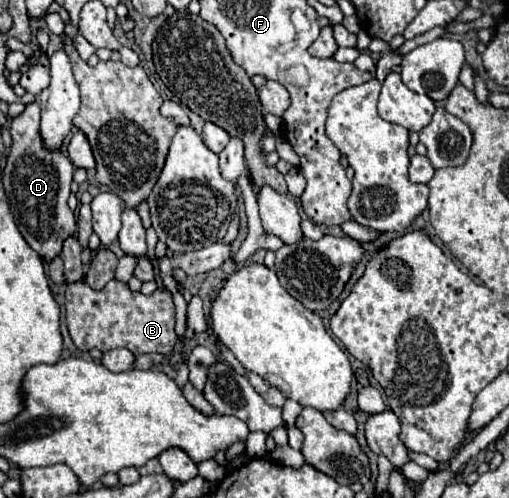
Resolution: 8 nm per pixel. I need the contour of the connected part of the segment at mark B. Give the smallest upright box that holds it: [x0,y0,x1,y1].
[66,280,176,356]

